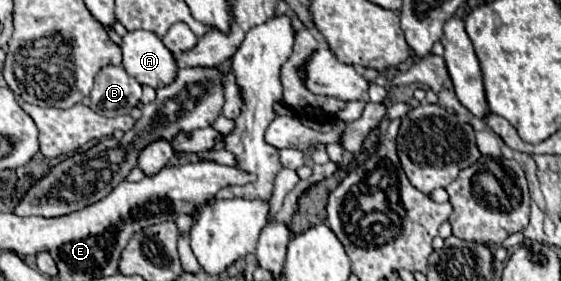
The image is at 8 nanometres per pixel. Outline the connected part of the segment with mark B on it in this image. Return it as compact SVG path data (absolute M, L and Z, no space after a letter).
M106 66L94 78L90 108L106 118L130 114L142 98L142 86L122 66Z

